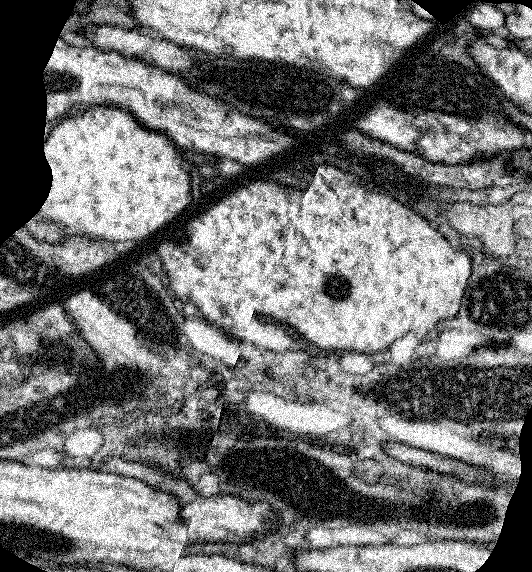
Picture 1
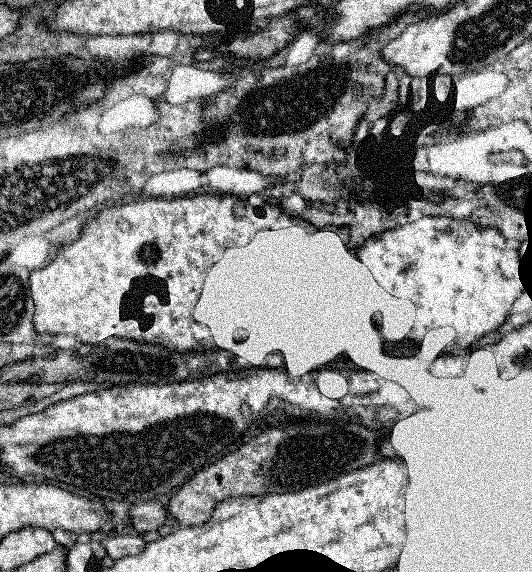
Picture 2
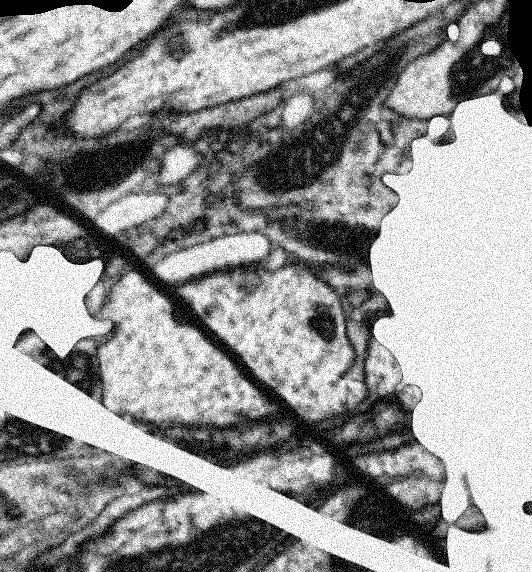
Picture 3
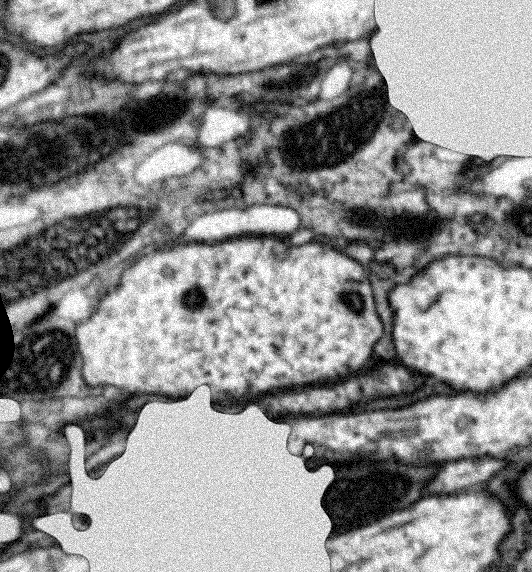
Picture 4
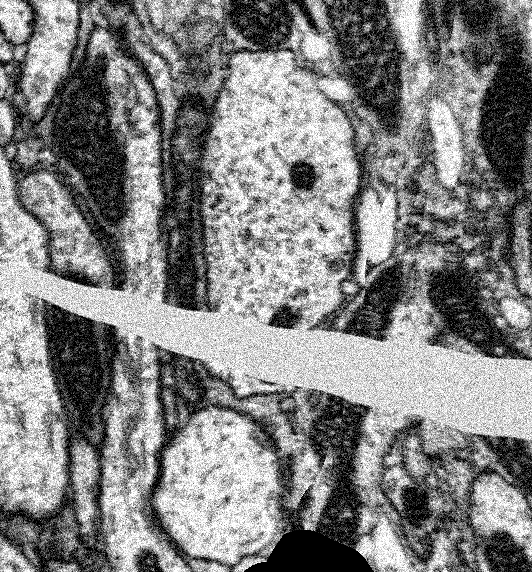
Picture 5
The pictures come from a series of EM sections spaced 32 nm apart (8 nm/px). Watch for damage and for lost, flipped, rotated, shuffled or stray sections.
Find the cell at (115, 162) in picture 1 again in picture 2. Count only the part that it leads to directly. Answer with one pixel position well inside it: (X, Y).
(443, 284)

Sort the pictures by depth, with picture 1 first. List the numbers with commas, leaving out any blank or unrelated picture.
1, 5, 3, 4, 2

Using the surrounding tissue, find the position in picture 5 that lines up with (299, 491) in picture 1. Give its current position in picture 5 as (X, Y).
(516, 113)

